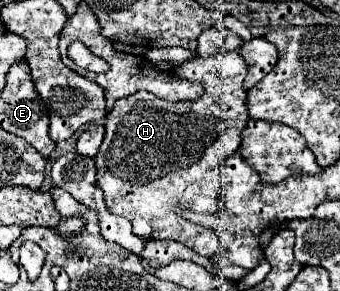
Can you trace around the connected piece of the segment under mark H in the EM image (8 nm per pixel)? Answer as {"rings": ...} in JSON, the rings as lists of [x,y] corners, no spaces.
{"rings":[[[221,52],[207,58],[193,56],[175,68],[175,76],[183,80],[199,82],[203,86],[201,98],[189,102],[167,102],[151,92],[139,90],[135,94],[119,98],[113,110],[107,114],[105,140],[101,144],[99,154],[95,156],[97,186],[105,194],[107,210],[111,214],[119,214],[127,218],[133,224],[133,230],[135,234],[139,234],[139,238],[177,240],[205,258],[215,258],[217,254],[223,252],[217,234],[183,220],[173,210],[177,204],[183,204],[199,214],[215,214],[221,210],[221,202],[219,202],[221,160],[239,148],[241,132],[249,122],[247,92],[243,88],[245,74],[247,74],[247,64],[237,52]]]}

